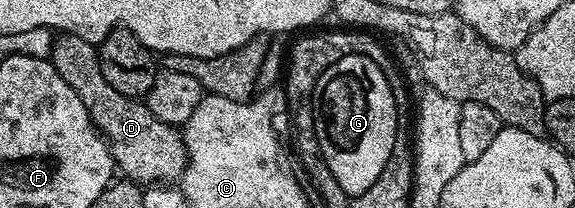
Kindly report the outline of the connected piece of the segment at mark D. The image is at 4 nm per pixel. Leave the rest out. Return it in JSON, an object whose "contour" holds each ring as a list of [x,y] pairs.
{"contour":[[[60,33],[55,36],[50,58],[54,69],[58,69],[58,77],[62,77],[62,81],[78,93],[82,105],[86,105],[92,124],[112,151],[113,164],[124,170],[125,180],[137,185],[164,185],[183,176],[184,167],[188,164],[183,134],[170,124],[158,121],[158,117],[150,113],[147,102],[127,99],[110,86],[110,81],[102,77],[100,52],[93,44]]]}

